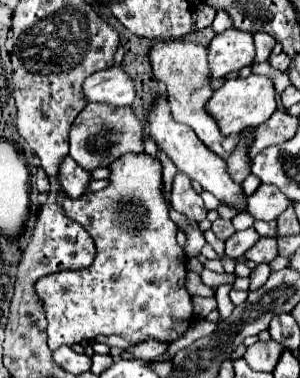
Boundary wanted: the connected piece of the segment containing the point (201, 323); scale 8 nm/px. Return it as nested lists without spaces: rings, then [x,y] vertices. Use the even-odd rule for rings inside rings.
[[[204,319],[197,321],[190,326],[191,328],[188,329],[183,337],[180,337],[180,339],[172,342],[164,354],[164,361],[172,360],[172,357],[174,357],[178,351],[189,347],[199,338],[211,335],[214,331],[216,331],[216,329],[218,329],[219,326],[220,324],[217,322],[209,322]]]

